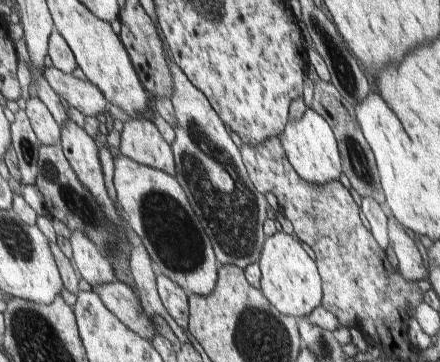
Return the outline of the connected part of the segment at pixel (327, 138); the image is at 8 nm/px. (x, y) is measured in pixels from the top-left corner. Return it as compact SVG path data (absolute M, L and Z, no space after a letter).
M307 110L300 121L290 119L286 130L279 137L282 139L292 166L309 183L328 184L338 181L341 179L341 175L345 175L342 155L334 129L315 110Z

